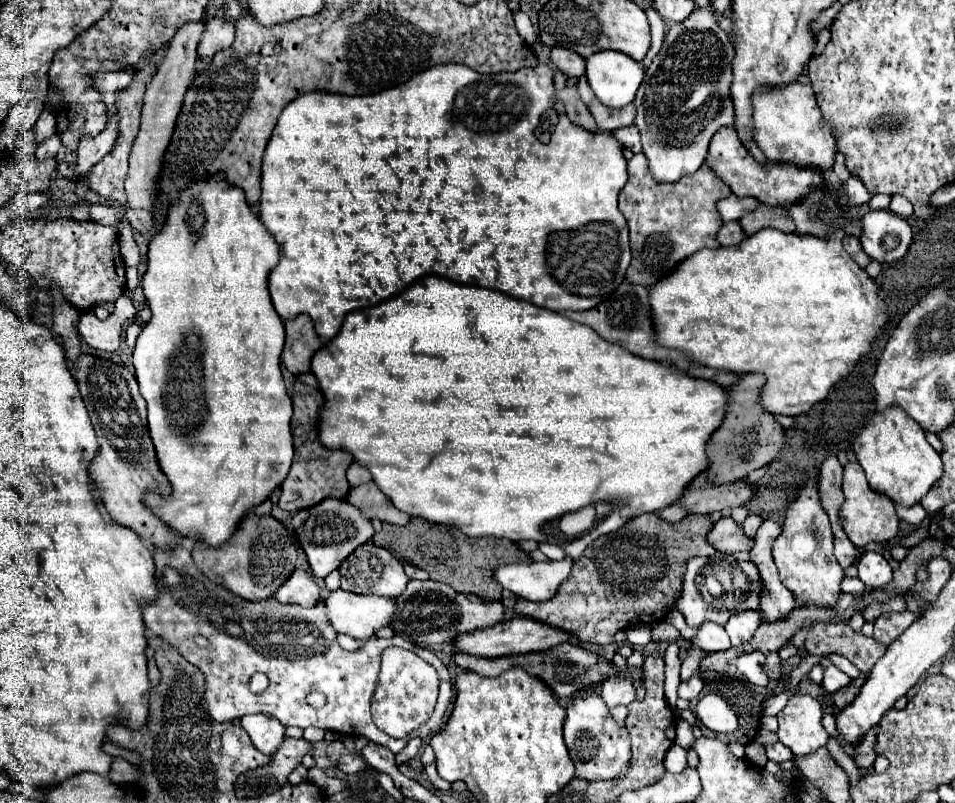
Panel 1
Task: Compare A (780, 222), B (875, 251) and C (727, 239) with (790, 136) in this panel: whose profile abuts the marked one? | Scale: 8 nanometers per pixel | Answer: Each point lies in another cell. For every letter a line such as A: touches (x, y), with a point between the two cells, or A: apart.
A: apart
B: apart
C: apart

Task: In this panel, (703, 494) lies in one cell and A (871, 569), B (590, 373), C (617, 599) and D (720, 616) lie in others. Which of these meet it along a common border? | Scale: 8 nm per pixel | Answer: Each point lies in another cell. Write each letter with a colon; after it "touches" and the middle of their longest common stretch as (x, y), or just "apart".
A: apart
B: touches (688, 485)
C: touches (698, 513)
D: apart

